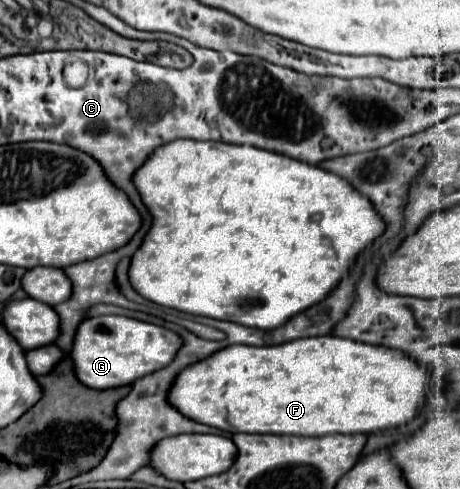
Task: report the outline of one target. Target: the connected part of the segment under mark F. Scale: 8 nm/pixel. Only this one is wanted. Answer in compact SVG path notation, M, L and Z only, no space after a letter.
M335 335L295 339L271 347L233 345L217 351L201 363L191 363L177 383L169 387L169 403L189 419L229 433L275 433L275 435L329 435L329 433L371 433L411 421L417 415L423 395L429 393L429 371L407 355L389 347L349 341Z

